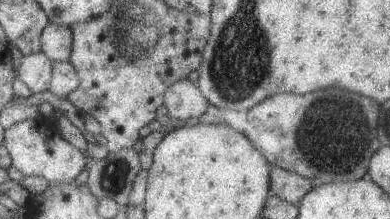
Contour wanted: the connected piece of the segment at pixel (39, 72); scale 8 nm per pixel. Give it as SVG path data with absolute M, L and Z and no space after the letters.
M44 51L31 56L23 55L19 78L24 80L35 94L51 91L54 74L55 61Z

